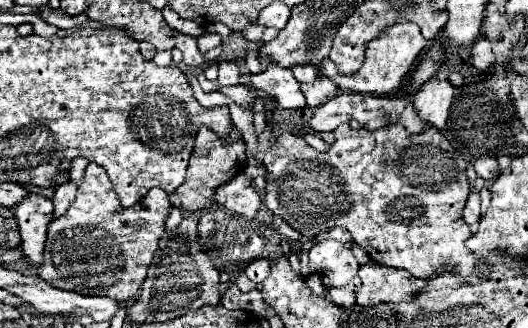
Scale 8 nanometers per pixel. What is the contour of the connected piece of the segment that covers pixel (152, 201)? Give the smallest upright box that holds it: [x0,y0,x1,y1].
[37,163,169,301]

